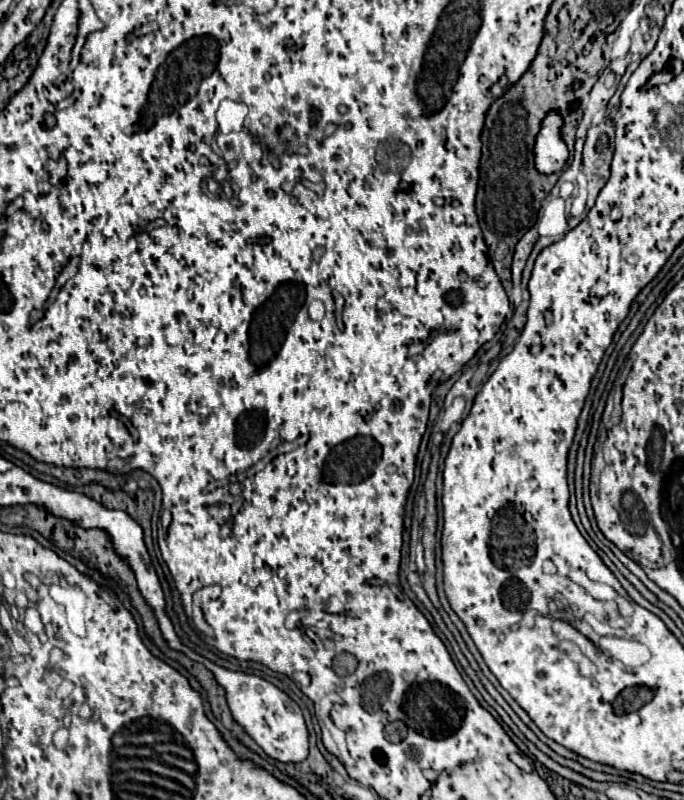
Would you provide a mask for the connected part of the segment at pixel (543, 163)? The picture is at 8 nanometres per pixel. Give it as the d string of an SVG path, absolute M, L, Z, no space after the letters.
M547 112L545 120L543 120L543 128L537 134L537 142L533 148L535 154L535 168L541 174L553 174L553 172L561 172L567 158L569 158L569 150L565 146L565 142L561 140L561 126L563 126L563 118L559 112Z

